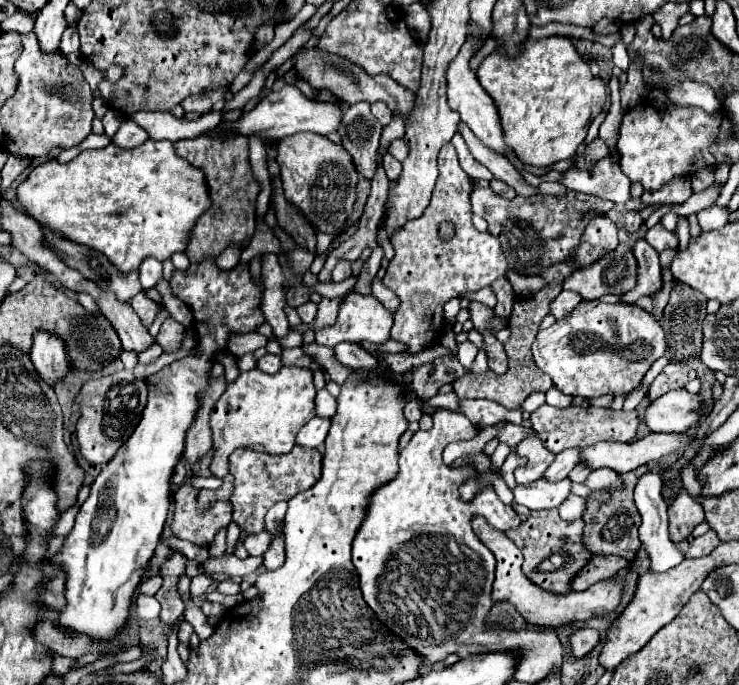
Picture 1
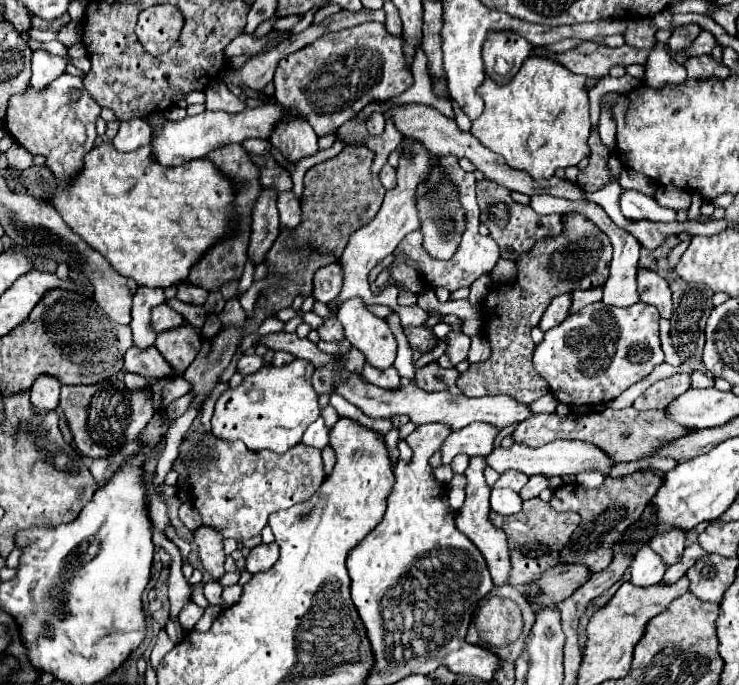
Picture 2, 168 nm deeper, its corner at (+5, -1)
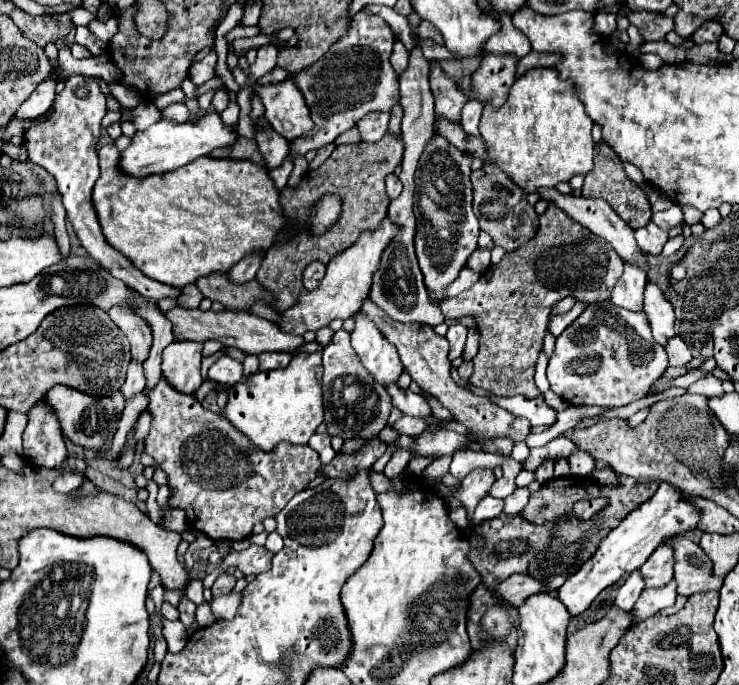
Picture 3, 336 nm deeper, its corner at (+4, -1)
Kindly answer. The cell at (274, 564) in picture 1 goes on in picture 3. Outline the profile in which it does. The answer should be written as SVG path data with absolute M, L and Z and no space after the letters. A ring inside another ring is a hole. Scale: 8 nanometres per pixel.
M251 544L243 552L229 552L218 568L204 577L203 586L211 588L219 574L226 572L229 566L239 568L245 576L267 572L271 568L271 560L273 560L273 552L269 552L265 546Z

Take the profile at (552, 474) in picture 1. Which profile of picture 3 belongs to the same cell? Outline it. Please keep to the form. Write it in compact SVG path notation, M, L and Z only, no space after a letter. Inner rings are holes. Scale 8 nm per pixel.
M517 488L511 496L505 498L505 508L503 508L503 512L505 512L505 514L519 514L519 512L527 506L529 496L531 496L529 488Z

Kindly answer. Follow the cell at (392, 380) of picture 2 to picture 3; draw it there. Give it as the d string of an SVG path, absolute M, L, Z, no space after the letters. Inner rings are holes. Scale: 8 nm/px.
M393 382L393 384L387 384L385 390L391 394L393 406L399 408L403 414L409 414L409 416L415 416L415 418L425 418L425 414L431 414L425 398L411 392L409 388L403 390L397 382Z

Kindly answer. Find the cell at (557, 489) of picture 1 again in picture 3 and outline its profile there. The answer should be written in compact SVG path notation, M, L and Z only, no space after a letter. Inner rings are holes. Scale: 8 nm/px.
M487 496L487 498L483 498L483 502L479 502L471 520L473 520L473 524L481 524L487 518L497 518L501 512L503 512L503 500L495 498L495 496Z

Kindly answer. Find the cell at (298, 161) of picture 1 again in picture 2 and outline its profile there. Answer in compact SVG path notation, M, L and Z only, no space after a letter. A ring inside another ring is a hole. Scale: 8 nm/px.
M302 118L302 122L282 122L282 126L274 126L270 144L282 150L292 162L318 152L318 136L308 126L306 118Z

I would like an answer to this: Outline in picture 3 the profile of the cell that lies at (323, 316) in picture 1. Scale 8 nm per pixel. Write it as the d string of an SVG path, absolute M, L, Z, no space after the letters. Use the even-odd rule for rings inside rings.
M339 330L323 350L323 400L325 400L325 424L331 436L373 438L385 426L391 412L391 396L385 388L371 378L359 356L349 344L349 332Z

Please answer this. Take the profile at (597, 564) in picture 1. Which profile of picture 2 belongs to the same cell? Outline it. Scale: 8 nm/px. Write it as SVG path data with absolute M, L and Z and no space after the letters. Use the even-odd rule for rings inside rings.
M558 564L554 568L542 572L538 582L532 582L532 584L526 586L526 598L532 604L556 606L558 602L568 598L574 590L578 590L588 578L590 578L590 572L586 570L586 566ZM532 586L536 586L538 592L540 592L536 598L530 598L530 588Z

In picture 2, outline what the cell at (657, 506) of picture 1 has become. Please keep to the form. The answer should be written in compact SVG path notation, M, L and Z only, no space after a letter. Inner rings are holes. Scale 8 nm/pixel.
M642 546L630 562L630 582L640 588L658 584L664 572L666 572L666 566L662 558L658 558L658 554L652 552L650 546Z

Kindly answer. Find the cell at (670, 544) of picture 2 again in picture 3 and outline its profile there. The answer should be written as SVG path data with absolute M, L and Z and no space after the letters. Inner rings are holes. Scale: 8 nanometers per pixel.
M667 544L659 546L649 556L649 560L641 566L641 572L645 576L645 586L647 588L657 588L657 586L667 584L673 578L673 564L675 564L673 548L667 546Z

